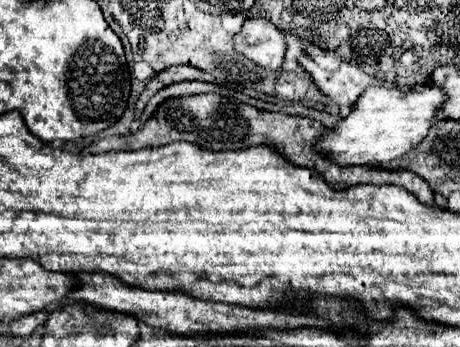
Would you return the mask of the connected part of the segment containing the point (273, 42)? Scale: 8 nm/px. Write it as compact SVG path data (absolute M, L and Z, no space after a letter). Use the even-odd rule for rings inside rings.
M251 18L235 36L235 50L265 70L279 70L285 54L285 38L269 20Z

